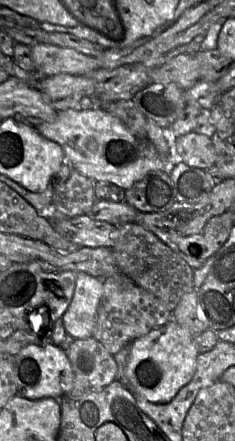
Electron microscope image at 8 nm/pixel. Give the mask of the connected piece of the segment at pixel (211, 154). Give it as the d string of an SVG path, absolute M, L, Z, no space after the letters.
M194 131L174 138L174 162L181 161L206 170L215 164L216 159L212 138Z

